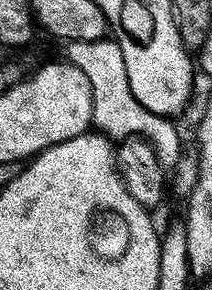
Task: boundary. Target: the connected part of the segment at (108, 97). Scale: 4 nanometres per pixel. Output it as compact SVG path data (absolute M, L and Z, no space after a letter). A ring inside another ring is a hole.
M107 37L83 43L66 43L64 49L68 62L76 65L90 82L94 98L93 126L114 141L121 141L130 136L143 137L154 147L155 155L162 166L173 169L184 151L182 139L174 128L175 120L149 112L133 97L131 86L128 85L127 70L124 69L120 43Z

